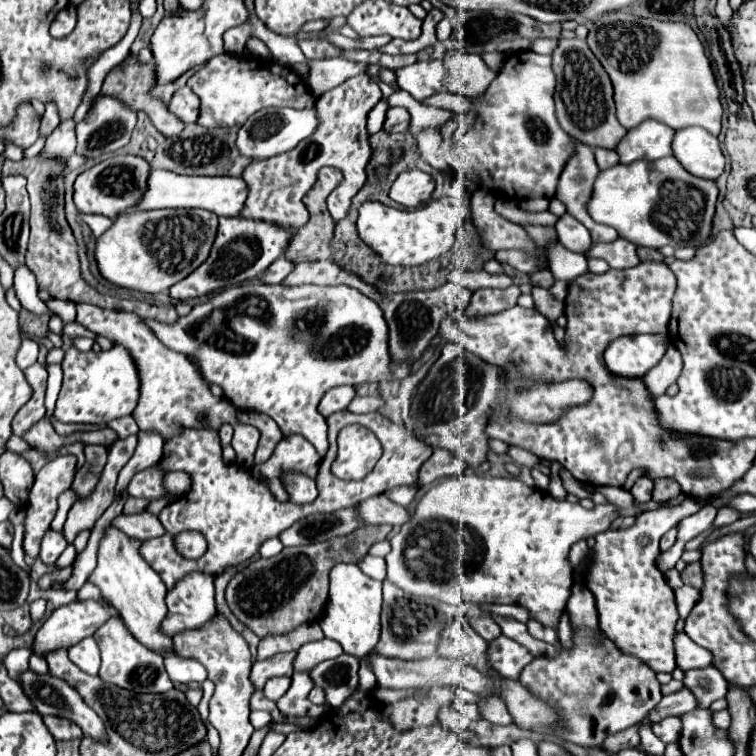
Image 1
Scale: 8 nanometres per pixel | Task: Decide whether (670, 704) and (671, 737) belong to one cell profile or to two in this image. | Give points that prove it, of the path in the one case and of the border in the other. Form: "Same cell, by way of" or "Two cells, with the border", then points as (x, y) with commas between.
Two cells, with the border (650, 724), (661, 722), (662, 720), (665, 720), (667, 717), (670, 716), (678, 716)

